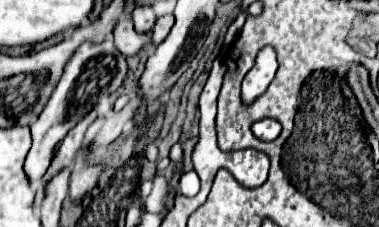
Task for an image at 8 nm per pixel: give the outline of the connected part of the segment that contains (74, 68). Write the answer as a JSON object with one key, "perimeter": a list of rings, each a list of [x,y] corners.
{"perimeter":[[[106,40],[104,44],[82,44],[74,56],[70,58],[70,62],[64,68],[64,74],[52,94],[52,98],[48,100],[46,108],[42,110],[42,114],[38,116],[38,120],[30,126],[32,132],[32,146],[28,150],[28,156],[24,160],[24,172],[28,172],[28,178],[34,182],[38,178],[42,178],[52,162],[52,148],[56,148],[66,134],[94,108],[98,94],[102,90],[102,80],[112,80],[116,76],[116,72],[128,72],[128,64],[126,64],[126,56],[116,52],[116,46],[112,40]]]}

